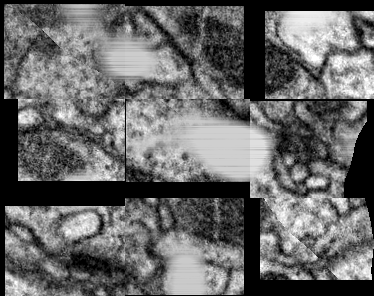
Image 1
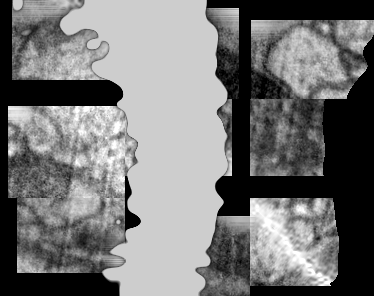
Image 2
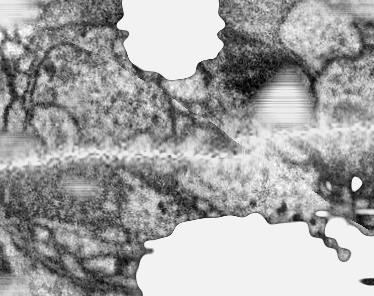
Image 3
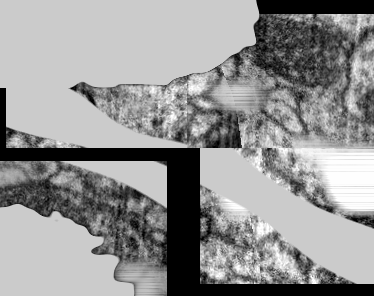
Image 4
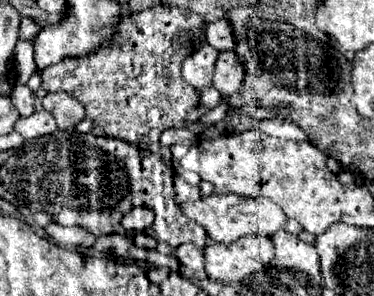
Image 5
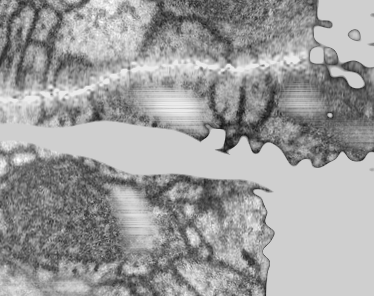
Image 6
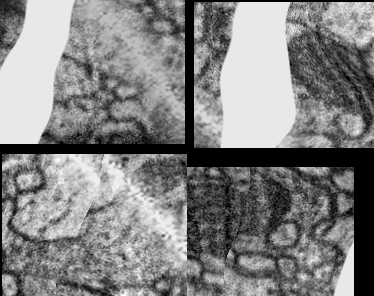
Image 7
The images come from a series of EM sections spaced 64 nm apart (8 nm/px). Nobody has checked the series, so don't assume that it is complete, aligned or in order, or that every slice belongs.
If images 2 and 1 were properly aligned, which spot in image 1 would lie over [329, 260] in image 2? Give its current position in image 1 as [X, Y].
[365, 227]

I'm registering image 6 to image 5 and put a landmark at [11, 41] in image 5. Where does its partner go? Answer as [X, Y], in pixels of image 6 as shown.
[27, 26]

